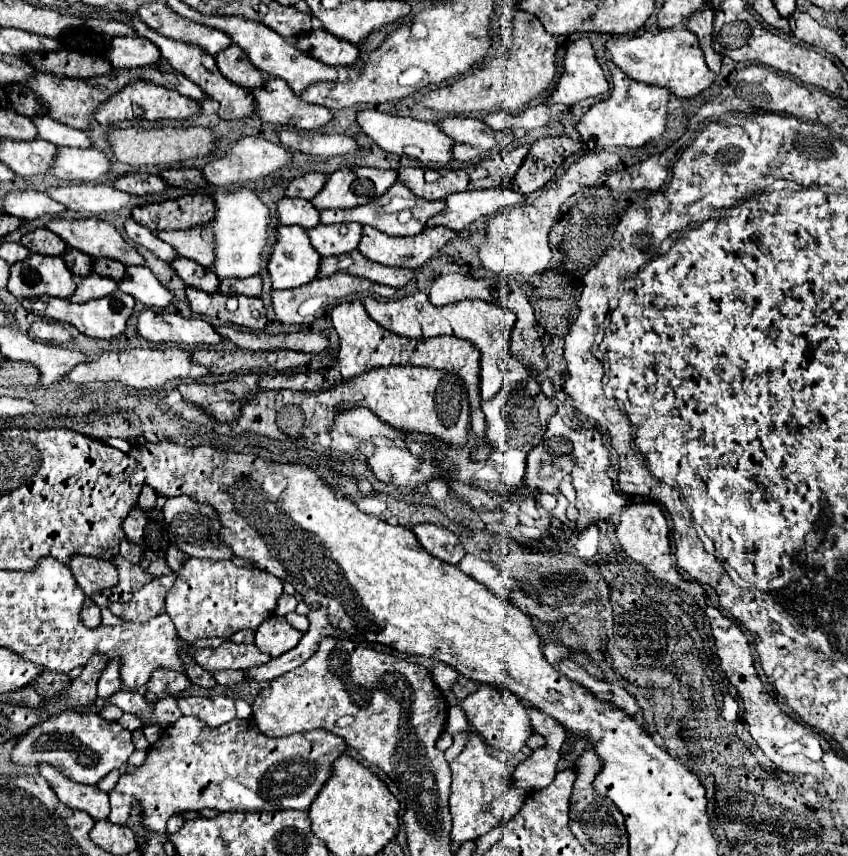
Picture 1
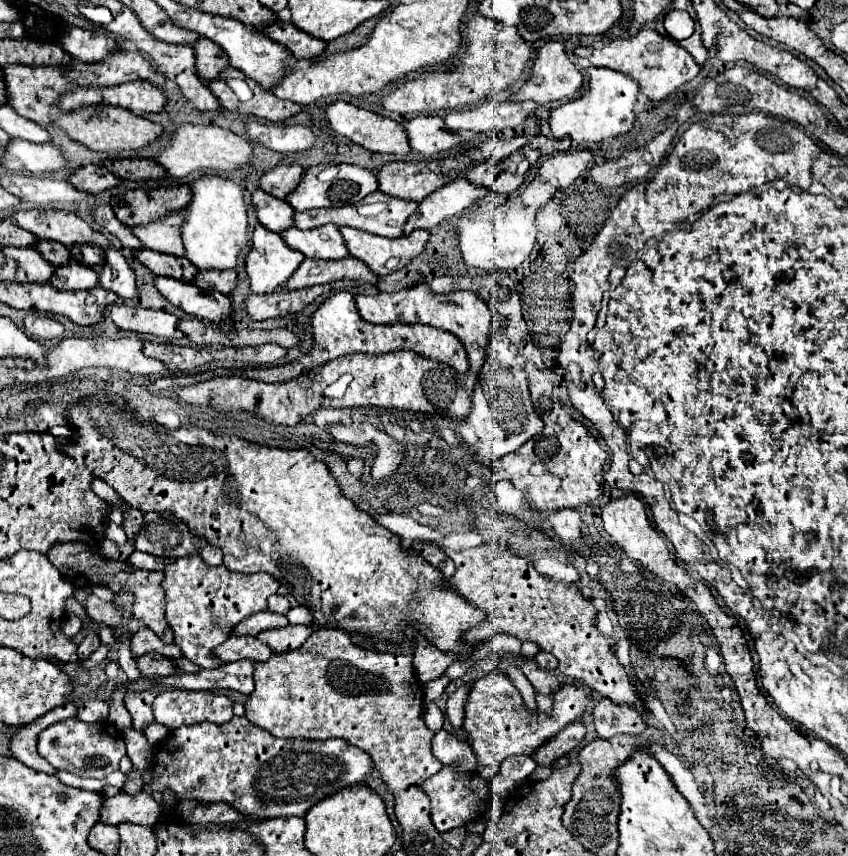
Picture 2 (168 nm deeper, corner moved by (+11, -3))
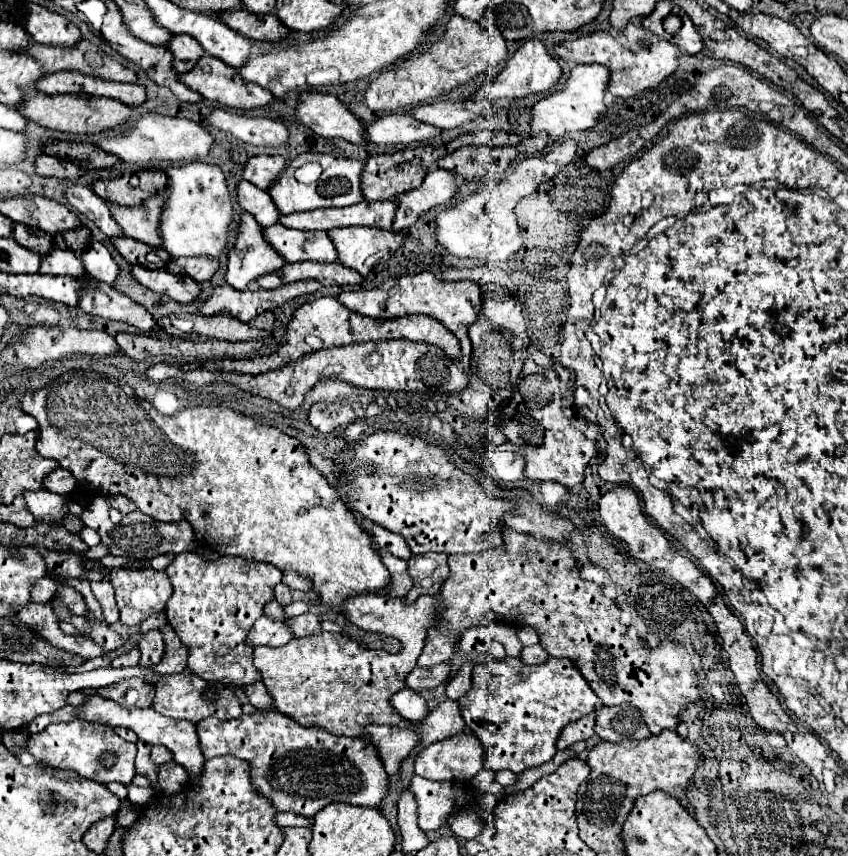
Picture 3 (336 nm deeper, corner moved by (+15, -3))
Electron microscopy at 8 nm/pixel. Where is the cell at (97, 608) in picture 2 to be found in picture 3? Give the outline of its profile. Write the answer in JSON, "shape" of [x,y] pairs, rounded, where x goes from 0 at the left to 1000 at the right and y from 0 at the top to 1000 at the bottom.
{"shape":[[[71,686],[64,695],[66,700],[71,700],[73,704],[80,707],[80,711],[85,711],[87,718],[101,718],[101,704],[94,690],[90,690],[87,686]]]}

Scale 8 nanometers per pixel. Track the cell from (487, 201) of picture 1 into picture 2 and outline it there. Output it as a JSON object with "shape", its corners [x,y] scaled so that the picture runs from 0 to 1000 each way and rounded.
{"shape":[[[538,207],[493,237],[493,244],[476,261],[476,275],[486,272],[488,268],[514,265],[517,261],[521,261],[521,256],[540,251],[542,246],[568,232],[573,225],[573,218],[561,218],[550,207]]]}

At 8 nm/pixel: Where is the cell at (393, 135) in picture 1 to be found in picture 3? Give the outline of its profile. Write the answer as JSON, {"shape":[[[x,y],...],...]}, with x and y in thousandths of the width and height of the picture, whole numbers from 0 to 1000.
{"shape":[[[356,109],[349,127],[351,139],[377,160],[401,160],[413,167],[432,169],[432,144],[387,109]]]}

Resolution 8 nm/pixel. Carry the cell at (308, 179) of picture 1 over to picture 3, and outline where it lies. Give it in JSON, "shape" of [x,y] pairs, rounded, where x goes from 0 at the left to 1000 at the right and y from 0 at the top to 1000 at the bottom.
{"shape":[[[304,181],[304,183],[292,186],[292,190],[288,195],[288,209],[300,214],[307,221],[316,221],[316,218],[321,218],[325,214],[325,209],[330,209],[335,195],[337,195],[335,183]]]}

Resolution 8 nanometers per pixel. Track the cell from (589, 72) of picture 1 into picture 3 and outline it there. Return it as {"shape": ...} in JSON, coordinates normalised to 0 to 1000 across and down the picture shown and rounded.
{"shape":[[[625,46],[620,48],[601,69],[599,76],[594,78],[592,85],[587,85],[587,90],[580,90],[578,95],[571,97],[571,102],[566,102],[564,113],[573,113],[573,116],[590,116],[590,113],[620,113],[620,111],[632,111],[632,109],[644,109],[649,106],[663,90],[663,78],[658,76],[658,71],[653,67],[646,64],[644,55],[639,48],[634,46]]]}

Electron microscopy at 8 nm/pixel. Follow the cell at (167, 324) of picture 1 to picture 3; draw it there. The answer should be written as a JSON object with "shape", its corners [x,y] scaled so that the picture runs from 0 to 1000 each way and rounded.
{"shape":[[[106,326],[106,333],[99,340],[92,359],[104,368],[144,375],[170,389],[184,384],[184,373],[167,356],[163,356],[153,347],[139,342],[134,335],[130,335],[125,331],[113,331],[108,335],[108,326]]]}

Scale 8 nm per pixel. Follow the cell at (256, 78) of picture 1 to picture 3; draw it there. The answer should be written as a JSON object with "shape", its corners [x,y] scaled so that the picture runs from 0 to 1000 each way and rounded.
{"shape":[[[205,41],[203,48],[198,50],[198,57],[203,57],[205,62],[205,81],[210,85],[226,83],[229,76],[241,64],[241,57],[236,55],[236,50],[231,50],[231,46],[226,46],[224,41]]]}

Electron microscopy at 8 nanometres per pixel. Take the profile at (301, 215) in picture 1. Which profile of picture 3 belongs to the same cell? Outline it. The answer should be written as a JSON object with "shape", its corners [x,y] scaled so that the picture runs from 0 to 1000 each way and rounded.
{"shape":[[[285,211],[281,216],[281,237],[283,242],[295,249],[309,265],[321,265],[330,256],[330,246],[325,244],[318,228],[302,216]]]}

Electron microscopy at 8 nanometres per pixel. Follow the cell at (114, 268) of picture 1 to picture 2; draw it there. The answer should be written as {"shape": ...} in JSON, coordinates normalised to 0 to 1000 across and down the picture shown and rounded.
{"shape":[[[83,289],[85,303],[90,303],[97,310],[104,312],[118,312],[123,305],[123,291],[120,289]]]}

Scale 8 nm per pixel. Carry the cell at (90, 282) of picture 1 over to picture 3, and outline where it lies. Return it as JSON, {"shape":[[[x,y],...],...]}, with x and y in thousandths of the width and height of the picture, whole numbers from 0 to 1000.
{"shape":[[[66,291],[66,293],[61,293],[61,298],[50,303],[47,319],[50,321],[83,321],[83,324],[101,321],[92,298],[85,293],[73,293],[73,291]]]}

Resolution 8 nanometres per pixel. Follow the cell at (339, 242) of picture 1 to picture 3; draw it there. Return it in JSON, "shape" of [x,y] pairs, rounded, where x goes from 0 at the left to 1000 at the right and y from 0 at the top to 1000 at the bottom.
{"shape":[[[330,261],[311,268],[316,284],[342,305],[396,305],[396,289],[389,284],[384,270],[351,270]]]}

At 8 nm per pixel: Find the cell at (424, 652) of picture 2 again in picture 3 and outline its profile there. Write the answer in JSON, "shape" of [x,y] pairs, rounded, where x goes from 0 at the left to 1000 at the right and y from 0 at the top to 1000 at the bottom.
{"shape":[[[594,620],[590,639],[552,648],[528,648],[528,660],[531,674],[524,679],[517,693],[517,728],[502,737],[502,751],[493,768],[493,779],[505,782],[517,775],[531,772],[547,735],[566,728],[575,730],[580,725],[590,725],[604,732],[627,732],[634,739],[637,754],[651,768],[667,768],[679,775],[679,782],[689,789],[689,793],[696,798],[698,807],[712,824],[745,821],[748,826],[752,826],[769,859],[776,859],[783,852],[795,852],[802,845],[802,831],[825,814],[823,793],[816,782],[811,761],[795,749],[783,749],[776,756],[764,756],[743,746],[731,728],[731,711],[726,709],[726,704],[710,693],[710,686],[684,674],[679,651],[667,637],[632,630],[623,623]]]}

